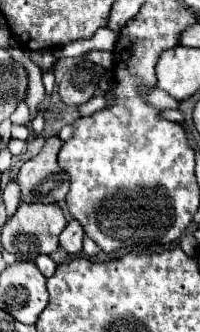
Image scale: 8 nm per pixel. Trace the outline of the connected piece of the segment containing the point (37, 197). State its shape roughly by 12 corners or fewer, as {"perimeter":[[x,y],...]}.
{"perimeter":[[50,137],[18,173],[22,201],[64,201],[62,141]]}

